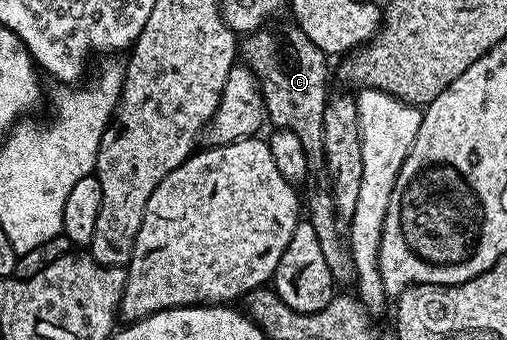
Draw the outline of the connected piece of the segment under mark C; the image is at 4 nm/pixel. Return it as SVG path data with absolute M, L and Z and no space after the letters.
M289 24L286 30L281 30L278 34L272 34L269 28L254 30L240 43L239 54L243 59L244 65L249 67L261 87L261 97L265 99L265 113L268 121L279 130L295 132L299 136L299 141L303 143L303 152L307 155L307 172L309 173L304 180L303 210L307 215L307 220L311 228L315 228L315 236L319 236L319 248L323 248L323 256L327 260L327 268L331 268L331 276L334 283L341 288L349 288L357 281L355 272L355 260L351 256L349 239L342 223L335 212L335 196L331 193L331 180L325 171L325 153L323 152L323 112L325 103L331 97L329 90L329 74L331 78L331 66L327 63L327 56L307 36L302 30L297 29L296 25Z

